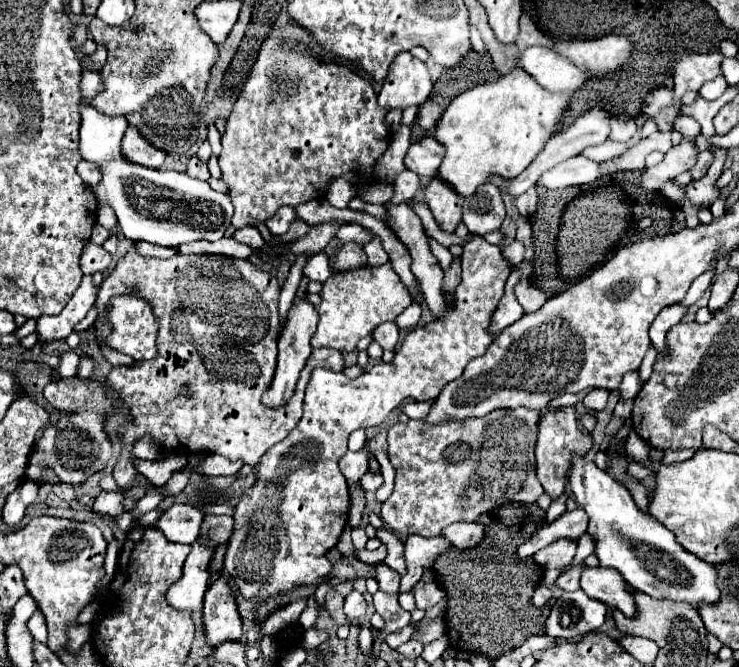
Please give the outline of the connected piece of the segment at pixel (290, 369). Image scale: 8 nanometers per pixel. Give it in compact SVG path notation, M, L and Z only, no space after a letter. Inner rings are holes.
M303 293L301 297L297 297L287 313L287 321L285 321L285 327L281 331L281 337L279 337L279 359L277 359L277 369L275 369L275 377L273 377L273 383L271 383L271 389L263 395L263 403L267 407L279 407L279 405L285 405L289 401L289 397L293 395L295 391L295 383L299 379L299 373L307 361L307 357L311 355L311 337L315 333L315 327L317 327L317 309L315 305L307 299L307 293Z

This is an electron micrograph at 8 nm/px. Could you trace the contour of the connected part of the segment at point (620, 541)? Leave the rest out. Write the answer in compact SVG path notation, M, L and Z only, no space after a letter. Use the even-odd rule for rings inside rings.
M573 455L569 485L575 501L589 515L587 533L595 541L595 555L599 565L617 569L629 587L643 591L655 599L687 601L697 607L699 601L715 603L719 599L717 573L713 565L689 555L677 541L675 535L663 527L657 519L641 513L631 499L627 487L615 481L609 473L601 471L595 461Z

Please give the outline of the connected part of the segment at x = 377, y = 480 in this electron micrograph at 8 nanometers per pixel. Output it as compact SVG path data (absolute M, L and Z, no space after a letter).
M365 473L365 475L361 477L361 485L363 485L365 491L377 491L377 489L383 485L383 477L381 477L381 473L377 473L377 475Z

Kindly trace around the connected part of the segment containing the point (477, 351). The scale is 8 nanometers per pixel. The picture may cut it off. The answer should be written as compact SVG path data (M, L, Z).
M475 237L463 247L463 279L455 289L455 309L445 315L445 319L433 321L425 327L413 329L401 349L395 353L391 363L377 363L371 371L365 371L357 379L347 379L343 373L333 373L317 367L307 383L303 417L297 427L285 437L281 443L273 445L261 459L259 471L253 487L249 487L241 501L235 507L235 527L227 541L225 565L223 569L229 573L239 591L251 601L263 601L279 591L289 591L297 585L315 585L329 571L331 561L325 557L329 549L333 549L343 533L349 511L349 489L347 479L339 469L339 459L347 453L347 439L355 429L379 425L391 411L395 411L405 399L425 401L435 399L443 387L461 377L467 363L475 357L481 357L491 345L493 337L489 335L491 315L503 297L505 281L507 281L507 265L503 261L501 249L497 245L487 243L483 237Z

